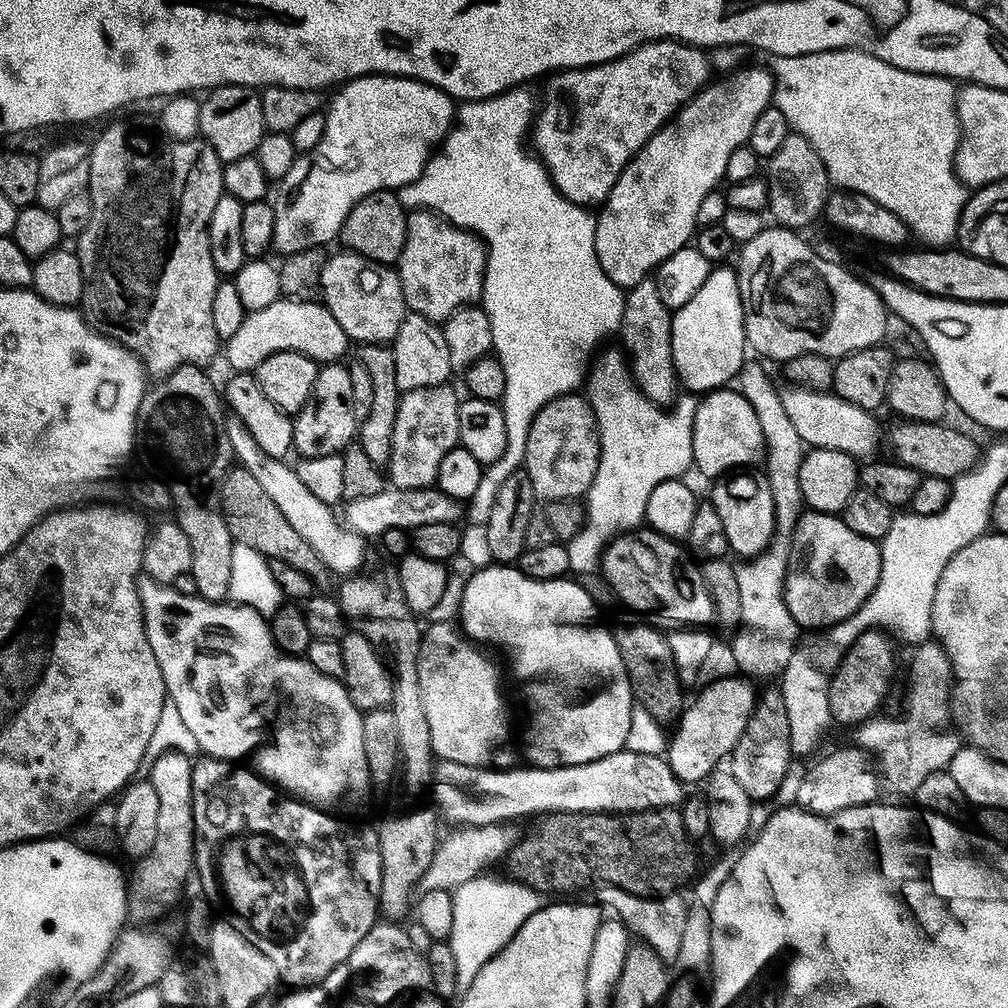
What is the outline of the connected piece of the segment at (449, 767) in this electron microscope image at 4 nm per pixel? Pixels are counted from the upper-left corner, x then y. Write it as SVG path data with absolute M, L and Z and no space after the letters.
M627 748L619 752L591 760L585 764L562 764L554 768L527 766L528 768L478 768L462 766L461 763L440 760L435 763L432 774L434 800L440 812L452 826L484 828L488 825L503 825L516 822L519 816L536 816L539 812L642 812L666 810L677 807L686 796L683 783L675 776L665 757L654 753L646 755Z

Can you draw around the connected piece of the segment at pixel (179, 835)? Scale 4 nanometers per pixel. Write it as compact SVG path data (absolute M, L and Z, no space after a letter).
M178 751L163 753L150 765L150 779L158 794L158 834L154 846L139 861L140 880L129 879L128 915L136 920L160 920L180 900L183 880L194 868L193 761Z

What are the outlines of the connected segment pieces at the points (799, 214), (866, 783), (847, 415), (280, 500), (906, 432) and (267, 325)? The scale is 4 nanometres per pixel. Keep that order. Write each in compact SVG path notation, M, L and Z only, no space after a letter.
M790 134L782 146L770 157L766 164L766 179L768 182L768 207L767 211L777 225L781 228L804 230L807 224L812 224L816 219L821 219L825 204L830 195L830 181L828 171L818 158L814 146L806 138Z
M849 746L845 752L832 752L829 756L824 756L804 777L800 780L800 785L796 788L795 803L804 808L807 812L813 812L819 816L829 816L838 814L838 810L846 810L854 806L873 803L876 796L882 792L882 781L874 767L873 761L861 749L855 746Z
M788 386L780 393L783 406L786 408L787 417L791 425L798 430L805 445L813 448L829 448L849 452L857 458L868 458L872 452L882 444L882 432L876 425L876 420L867 408L859 408L846 402L841 396L831 391L814 392L810 388Z
M229 419L226 427L233 457L252 472L254 478L258 478L258 483L266 489L266 494L270 494L272 501L278 505L278 510L282 510L286 522L290 522L290 526L294 526L294 530L298 530L298 534L302 534L302 538L306 538L306 542L314 546L318 558L322 558L329 573L336 575L337 572L340 578L359 573L364 564L365 537L341 523L338 516L336 521L336 516L332 513L335 512L333 505L314 498L314 494L310 494L310 490L302 486L302 478L295 467L291 468L288 462L265 455L242 421Z
M904 420L896 422L892 433L887 433L886 440L892 443L891 455L897 461L920 472L921 477L937 476L953 481L957 476L966 474L980 462L982 448L979 448L970 437L956 428L951 428L948 422L923 424L921 420Z
M281 298L270 302L263 310L254 310L245 315L242 326L223 345L222 356L228 359L229 369L252 372L267 356L275 352L306 354L317 362L336 362L350 347L350 341L338 326L334 314L323 303L312 298Z

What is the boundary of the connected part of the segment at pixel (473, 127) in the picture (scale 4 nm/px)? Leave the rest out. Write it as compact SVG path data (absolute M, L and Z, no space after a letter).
M509 90L501 92L499 96L492 96L488 100L466 100L455 109L454 123L447 129L442 143L427 157L422 171L411 182L405 183L399 189L398 195L401 204L408 210L431 210L440 213L444 219L451 221L458 228L467 228L476 233L484 241L488 250L488 265L484 271L484 294L482 307L484 313L490 318L490 334L495 355L502 362L502 370L506 374L506 390L502 401L503 407L509 412L522 414L525 427L533 424L533 418L549 404L560 396L577 393L587 381L591 369L592 357L589 350L596 347L615 330L621 327L624 318L625 293L621 287L607 277L599 264L598 254L595 252L596 221L589 209L581 208L570 203L559 190L552 184L548 171L531 151L524 152L520 140L530 126L530 112L518 92Z

